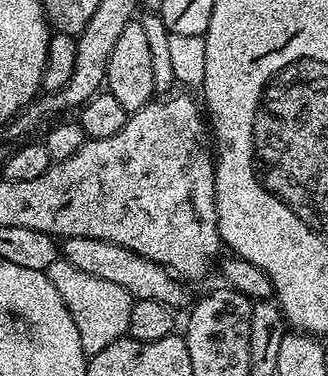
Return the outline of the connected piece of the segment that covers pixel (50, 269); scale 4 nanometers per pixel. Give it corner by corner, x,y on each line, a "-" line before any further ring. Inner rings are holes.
61,258
52,262
52,266
48,266
45,273
50,280
51,289
60,294
72,322
76,322
76,334
80,334
82,353
87,358
100,354
100,350
104,350
104,346
110,346
112,342
121,340
127,335
129,315
132,314
135,299
128,294
128,290
124,290
124,286
115,286
114,283
107,282
105,278
96,278
92,274
84,274
84,270
76,270
76,266
72,266
72,262

